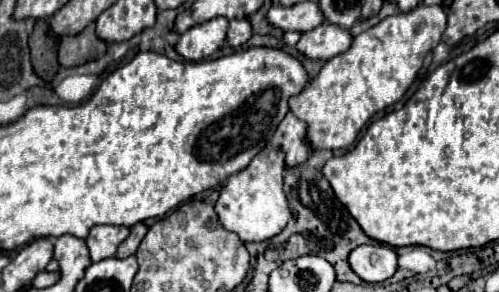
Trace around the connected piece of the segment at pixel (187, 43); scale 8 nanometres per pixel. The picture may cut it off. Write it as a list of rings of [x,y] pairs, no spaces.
[[[215,17],[207,23],[195,25],[185,31],[175,45],[175,51],[187,61],[199,61],[203,57],[213,55],[225,41],[229,21],[225,17]]]

